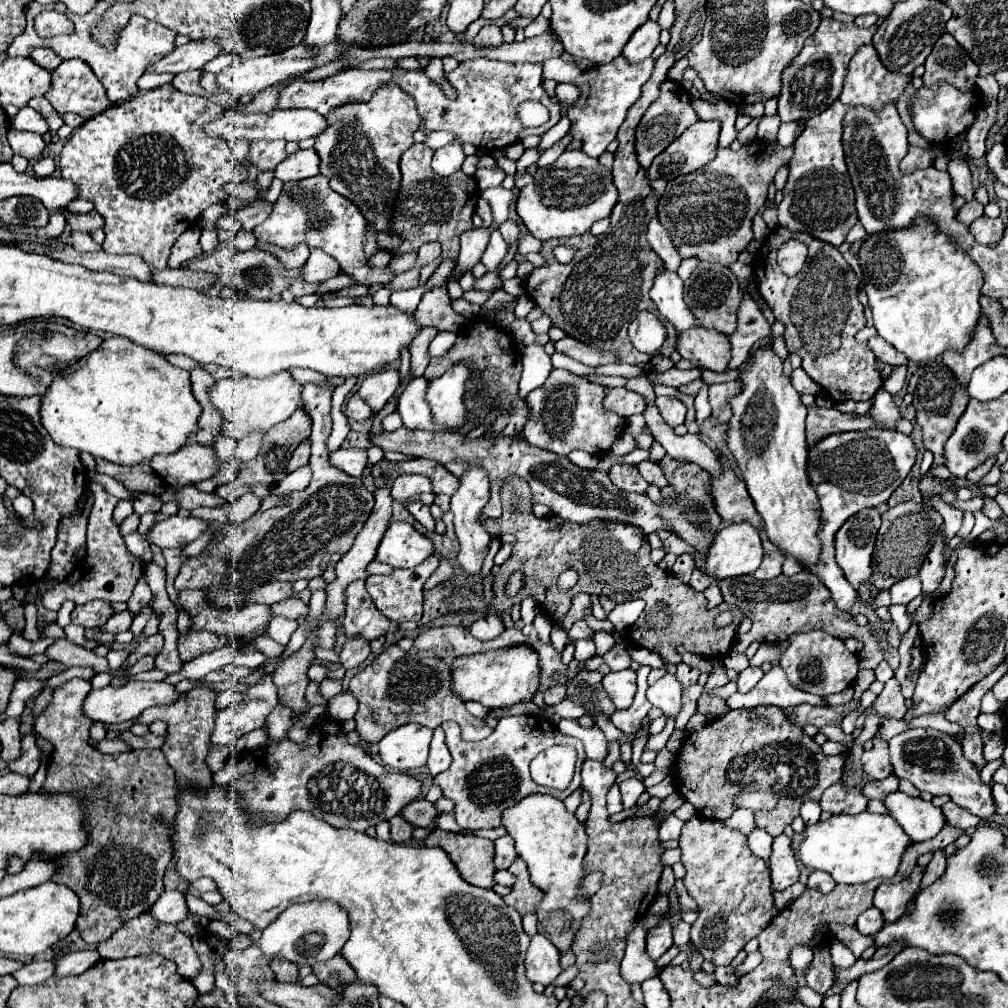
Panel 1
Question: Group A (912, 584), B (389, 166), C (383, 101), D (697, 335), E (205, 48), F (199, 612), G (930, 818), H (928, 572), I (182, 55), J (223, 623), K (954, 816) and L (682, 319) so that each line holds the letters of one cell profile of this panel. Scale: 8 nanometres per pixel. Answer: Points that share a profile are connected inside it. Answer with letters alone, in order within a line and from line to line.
A
B C
D
E I
F J
G
H
K
L

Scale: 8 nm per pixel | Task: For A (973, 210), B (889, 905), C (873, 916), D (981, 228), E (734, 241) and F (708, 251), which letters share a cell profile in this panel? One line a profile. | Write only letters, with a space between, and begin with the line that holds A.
A
B
C
D
E F

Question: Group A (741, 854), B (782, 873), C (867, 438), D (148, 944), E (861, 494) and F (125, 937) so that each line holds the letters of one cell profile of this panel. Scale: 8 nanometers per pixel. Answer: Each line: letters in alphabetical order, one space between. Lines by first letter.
A
B
C E
D F

